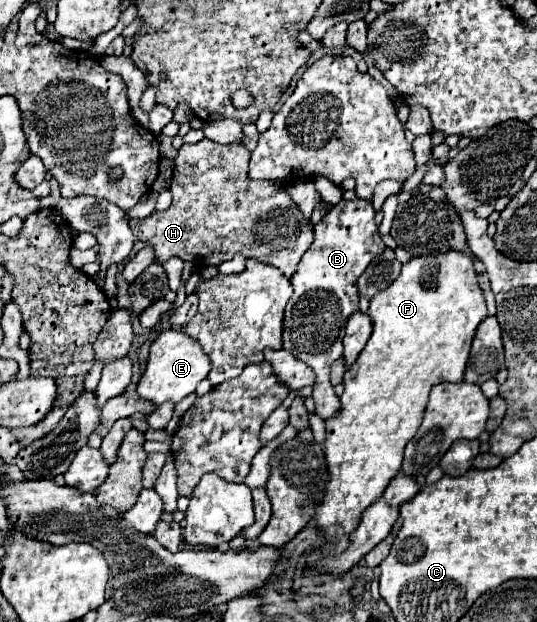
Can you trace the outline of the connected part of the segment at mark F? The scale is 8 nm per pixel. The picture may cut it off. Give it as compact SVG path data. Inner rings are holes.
M449 251L437 257L415 257L403 265L397 281L371 299L369 317L373 321L373 333L357 361L345 371L345 391L339 397L341 409L325 421L323 447L329 481L325 483L323 501L317 505L313 515L315 527L323 539L319 547L323 557L345 551L349 535L359 525L361 513L379 499L387 483L401 469L403 449L421 425L431 387L441 381L463 381L471 341L477 325L487 317L487 307L475 281L473 261L465 253Z

